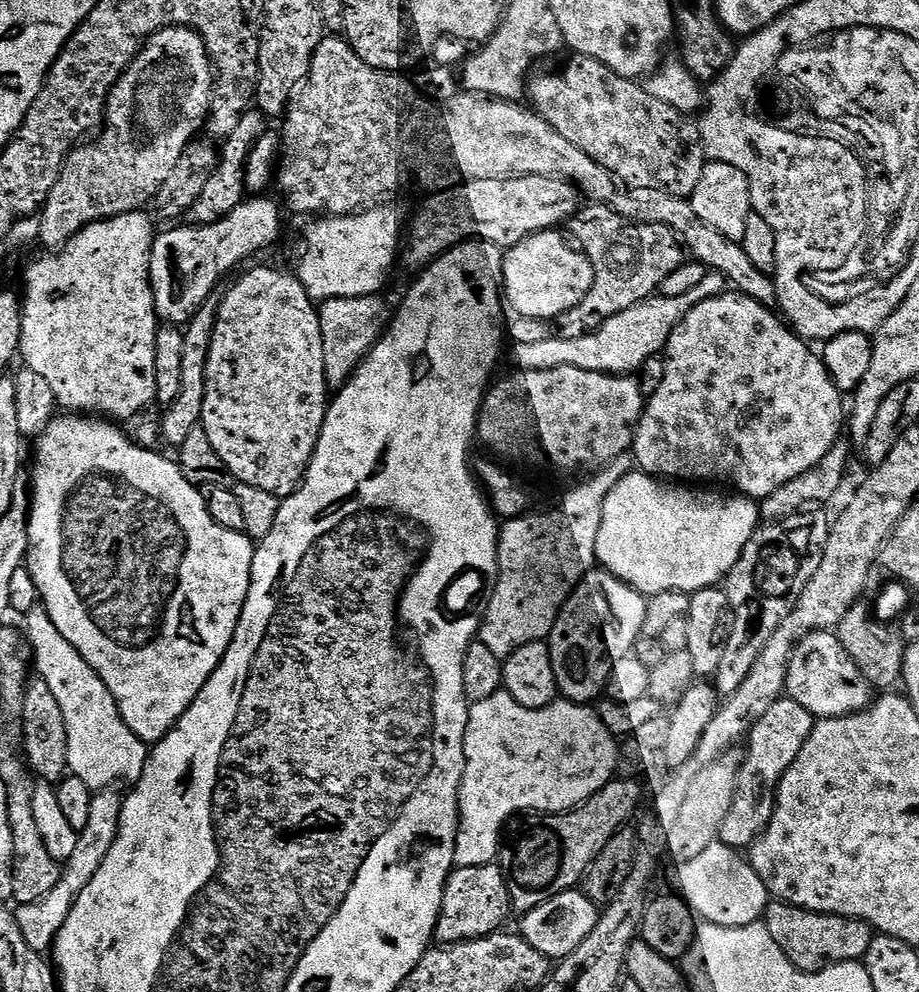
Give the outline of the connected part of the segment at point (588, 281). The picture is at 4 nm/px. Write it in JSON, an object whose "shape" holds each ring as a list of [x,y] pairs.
{"shape":[[[553,230],[530,234],[530,238],[522,238],[522,242],[507,249],[500,261],[500,279],[503,303],[507,307],[509,304],[515,315],[522,318],[542,318],[552,322],[566,310],[574,310],[574,306],[578,306],[578,302],[582,302],[582,298],[590,294],[590,286],[594,282],[594,268],[590,258],[586,258],[586,254],[581,252],[563,231]]]}

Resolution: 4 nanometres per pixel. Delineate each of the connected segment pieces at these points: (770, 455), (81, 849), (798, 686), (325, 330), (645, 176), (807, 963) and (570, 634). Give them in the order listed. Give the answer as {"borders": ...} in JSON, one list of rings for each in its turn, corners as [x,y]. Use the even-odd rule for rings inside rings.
{"borders":[[[[725,290],[720,296],[694,306],[694,310],[690,310],[690,314],[686,314],[686,318],[678,322],[674,334],[670,334],[668,345],[664,347],[662,355],[666,374],[662,374],[662,386],[658,386],[658,390],[654,390],[654,394],[647,397],[644,412],[636,424],[636,436],[632,439],[630,452],[634,457],[635,467],[641,472],[668,482],[717,480],[720,484],[729,484],[732,487],[729,489],[735,490],[739,495],[757,502],[782,490],[786,482],[794,482],[794,478],[802,478],[802,474],[814,470],[814,466],[818,466],[818,462],[826,458],[826,453],[835,444],[841,443],[840,431],[843,433],[846,428],[846,400],[838,386],[834,386],[823,359],[817,353],[815,356],[808,348],[811,347],[801,340],[773,309],[740,291]]],[[[109,787],[104,791],[97,791],[90,802],[90,818],[87,819],[86,828],[79,832],[78,847],[68,863],[63,865],[58,886],[50,890],[42,898],[38,898],[29,904],[19,905],[14,915],[18,926],[22,930],[22,938],[26,938],[26,946],[30,950],[41,954],[47,953],[55,945],[58,930],[62,930],[62,922],[70,918],[70,910],[74,910],[74,902],[78,902],[78,894],[86,890],[90,878],[98,874],[98,866],[106,862],[106,854],[110,854],[110,846],[114,846],[114,838],[118,838],[120,829],[120,811],[124,806],[121,793],[116,793],[115,787]]],[[[835,631],[812,632],[792,651],[786,674],[787,699],[798,702],[811,716],[829,720],[861,712],[874,696],[873,685],[860,673]]],[[[379,295],[358,298],[336,298],[319,305],[320,329],[322,330],[322,358],[329,385],[340,389],[352,377],[356,367],[368,351],[380,341],[390,323],[390,308],[380,301]]],[[[573,55],[571,59],[572,61],[565,66],[564,72],[544,72],[541,76],[533,75],[531,79],[527,81],[526,96],[529,101],[532,99],[530,104],[534,111],[537,112],[547,124],[554,126],[554,130],[558,130],[558,134],[562,134],[562,138],[567,138],[573,146],[578,146],[578,150],[582,150],[582,154],[590,154],[590,158],[594,158],[594,162],[604,164],[606,170],[613,172],[619,180],[626,182],[631,188],[662,190],[671,196],[681,198],[691,197],[694,186],[698,186],[698,178],[702,178],[702,170],[706,163],[699,127],[697,127],[693,121],[691,124],[691,122],[688,121],[691,119],[689,119],[685,113],[674,110],[674,106],[666,106],[666,102],[658,102],[658,98],[654,98],[654,94],[650,94],[643,83],[628,80],[624,76],[614,74],[614,70],[602,66],[602,62],[598,62],[594,58]]],[[[783,902],[769,903],[762,923],[770,930],[774,942],[778,942],[782,954],[786,954],[786,958],[800,972],[821,972],[842,962],[863,961],[874,937],[874,929],[865,920],[811,912]]],[[[603,570],[587,572],[579,584],[572,589],[564,607],[560,609],[560,616],[552,628],[552,635],[546,643],[550,650],[550,658],[554,666],[554,678],[559,695],[565,700],[578,704],[588,704],[596,695],[605,691],[608,679],[612,673],[612,661],[617,656],[629,655],[632,647],[642,630],[642,618],[646,618],[647,599],[632,587],[611,576]]]]}

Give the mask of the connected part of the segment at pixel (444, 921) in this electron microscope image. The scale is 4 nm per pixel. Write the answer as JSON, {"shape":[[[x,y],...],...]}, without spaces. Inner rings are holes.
{"shape":[[[493,862],[486,866],[469,868],[453,867],[442,894],[442,906],[436,923],[435,943],[440,946],[477,940],[491,936],[505,927],[504,919],[512,912],[512,899],[508,893],[508,883],[504,869]]]}

